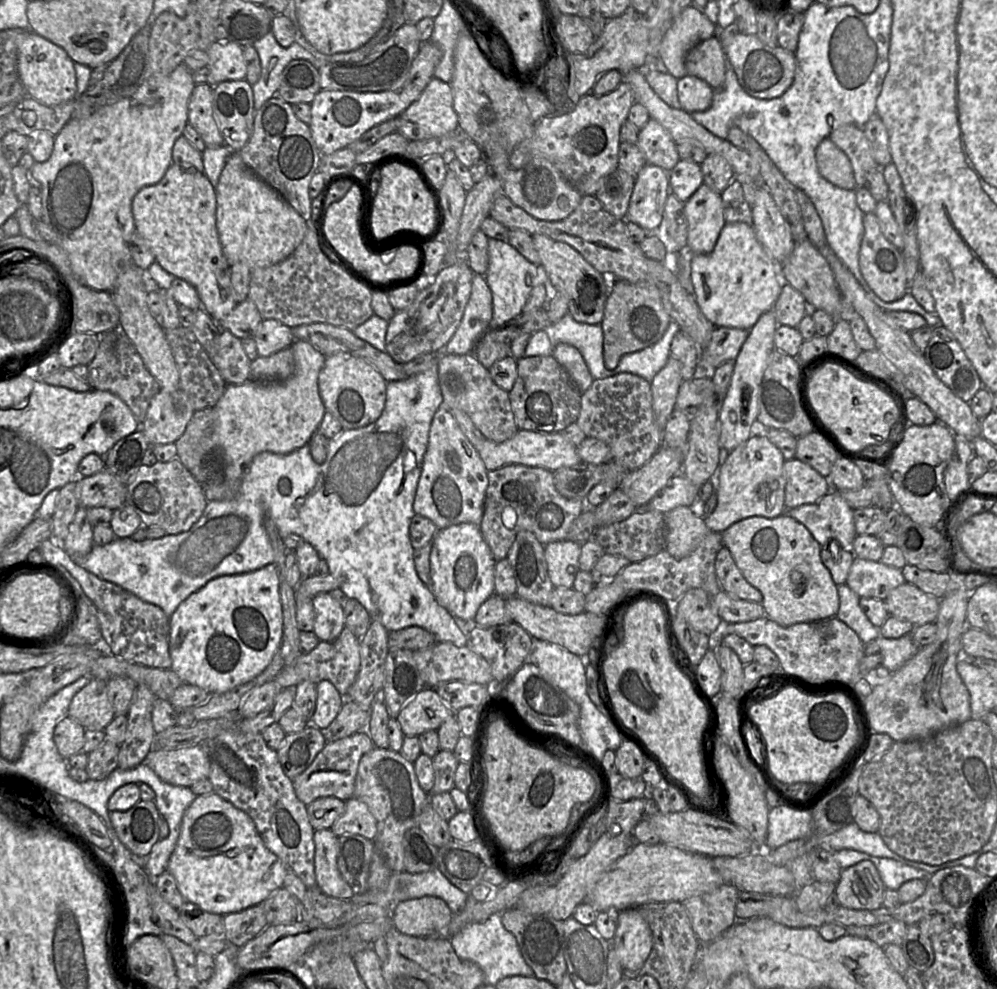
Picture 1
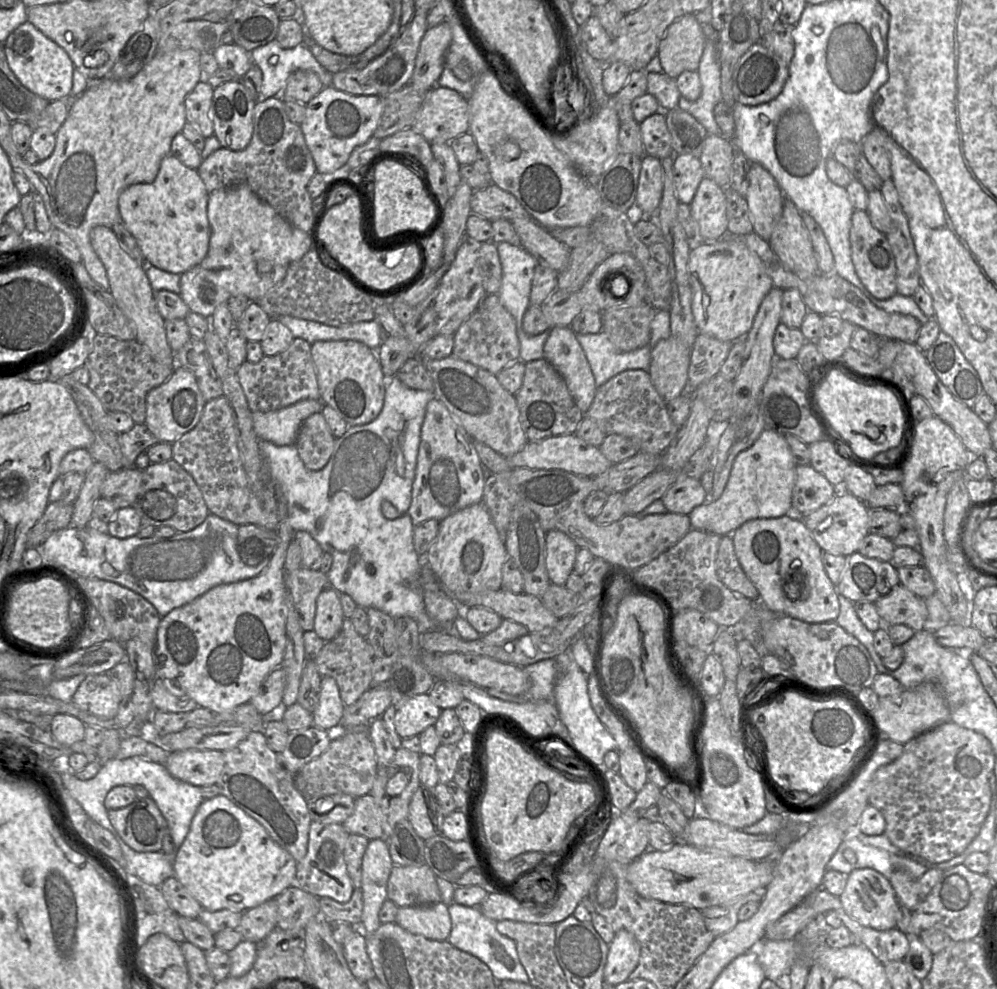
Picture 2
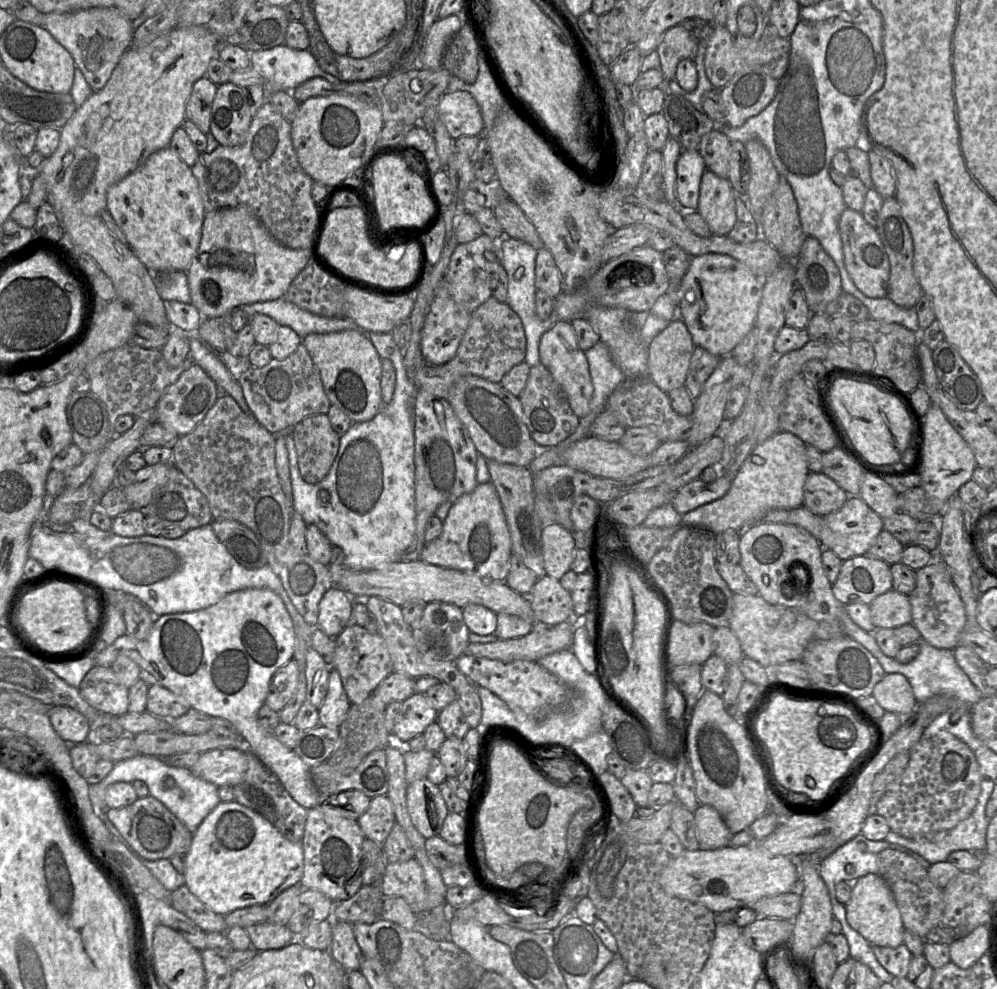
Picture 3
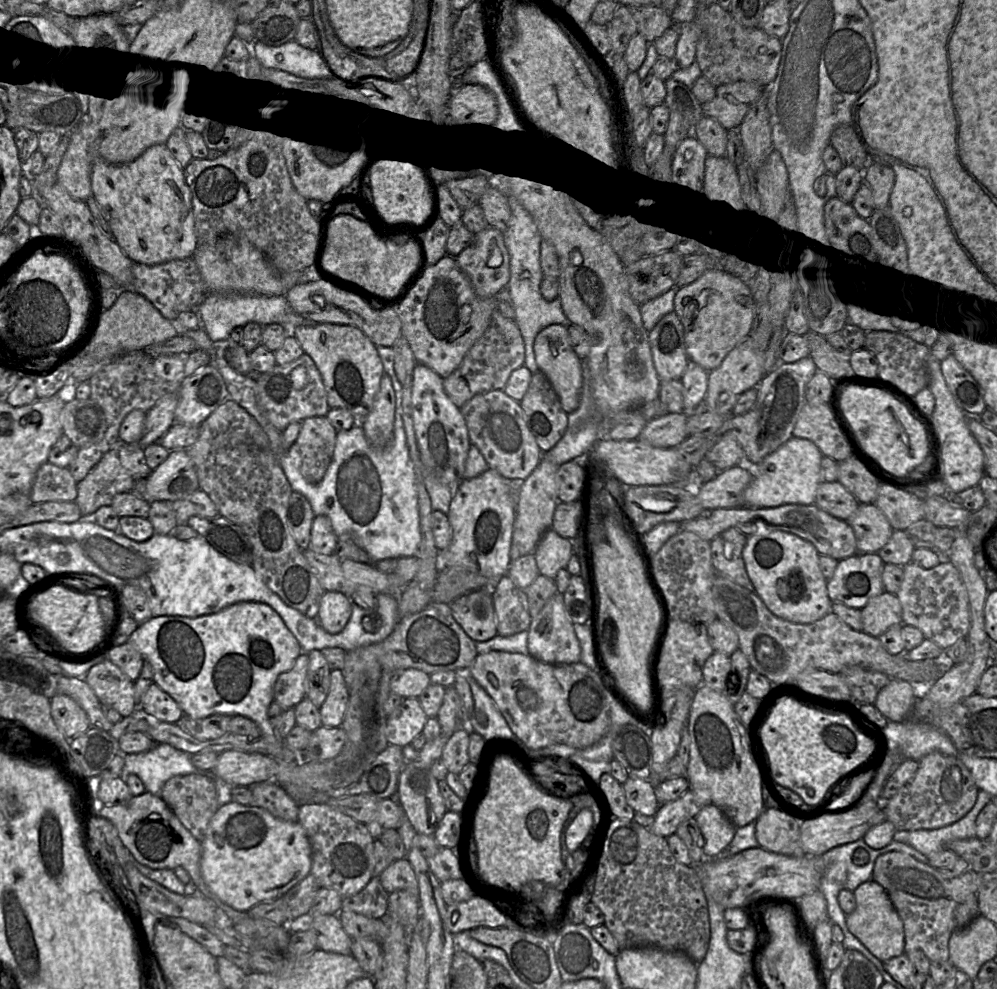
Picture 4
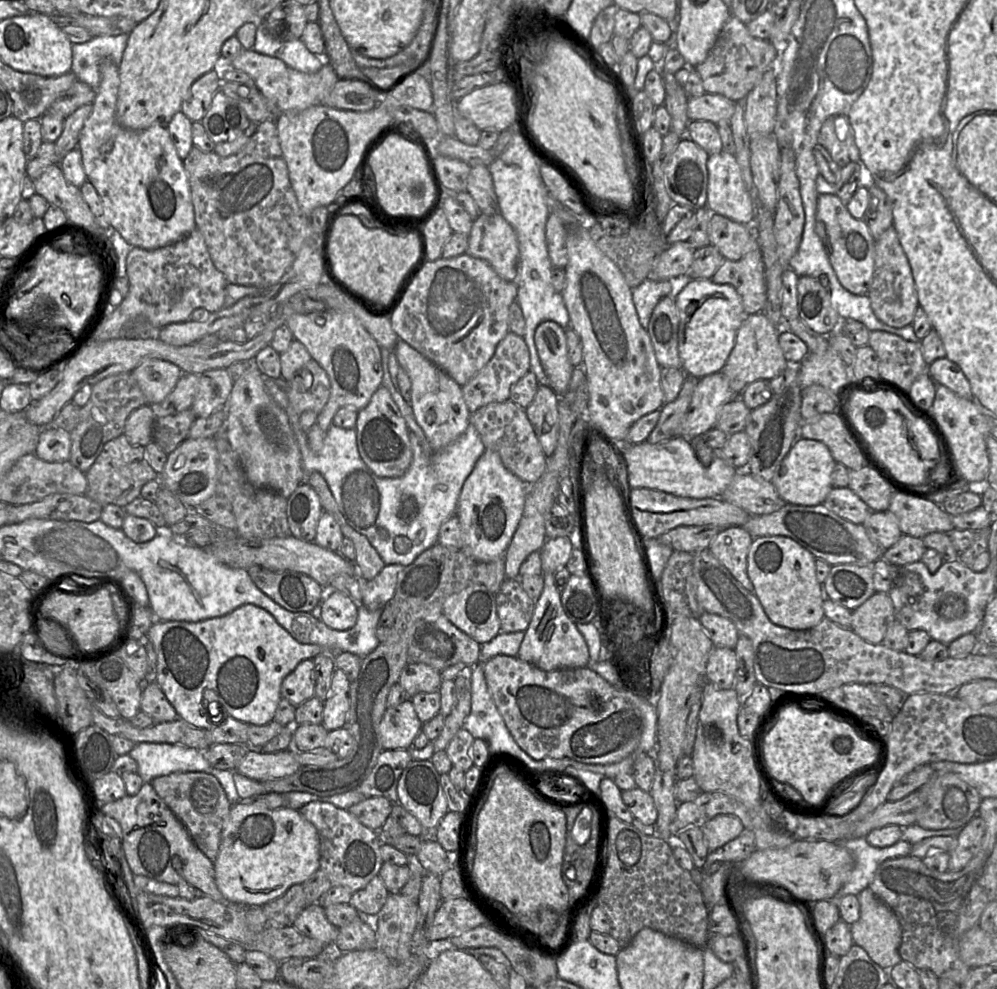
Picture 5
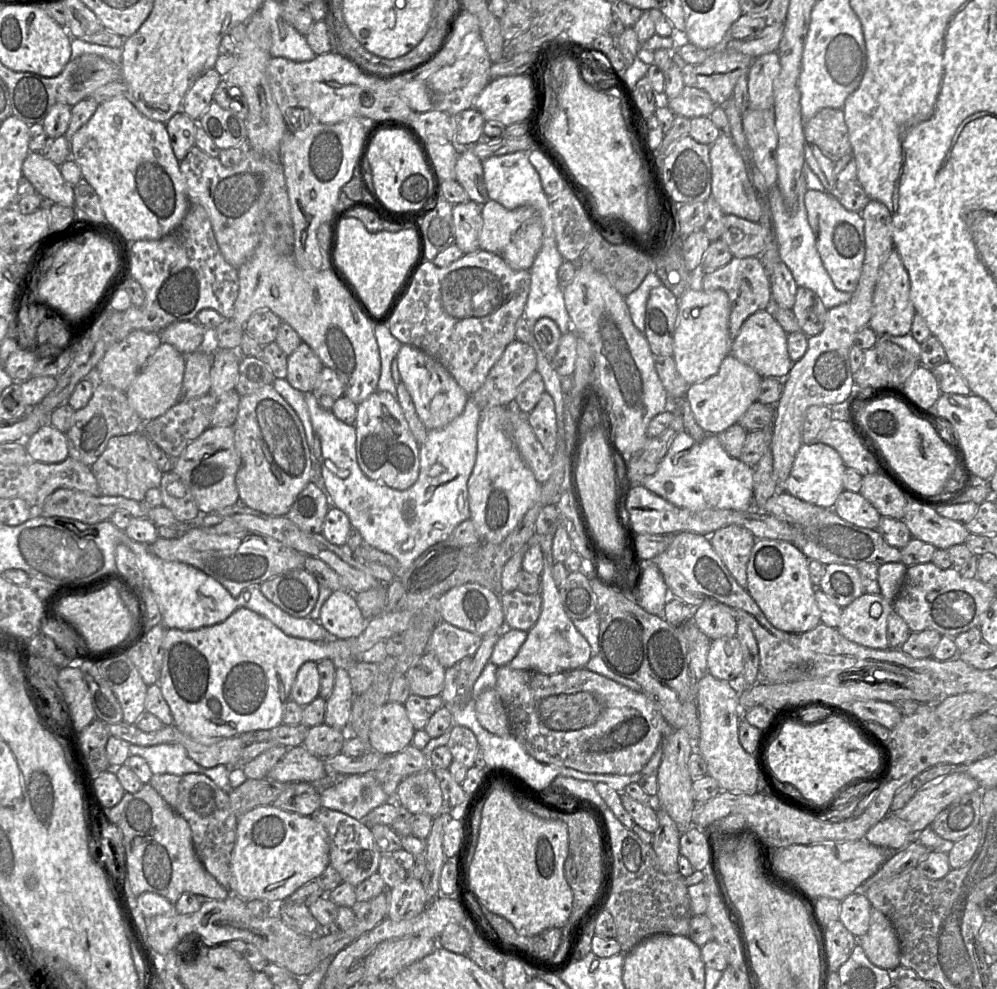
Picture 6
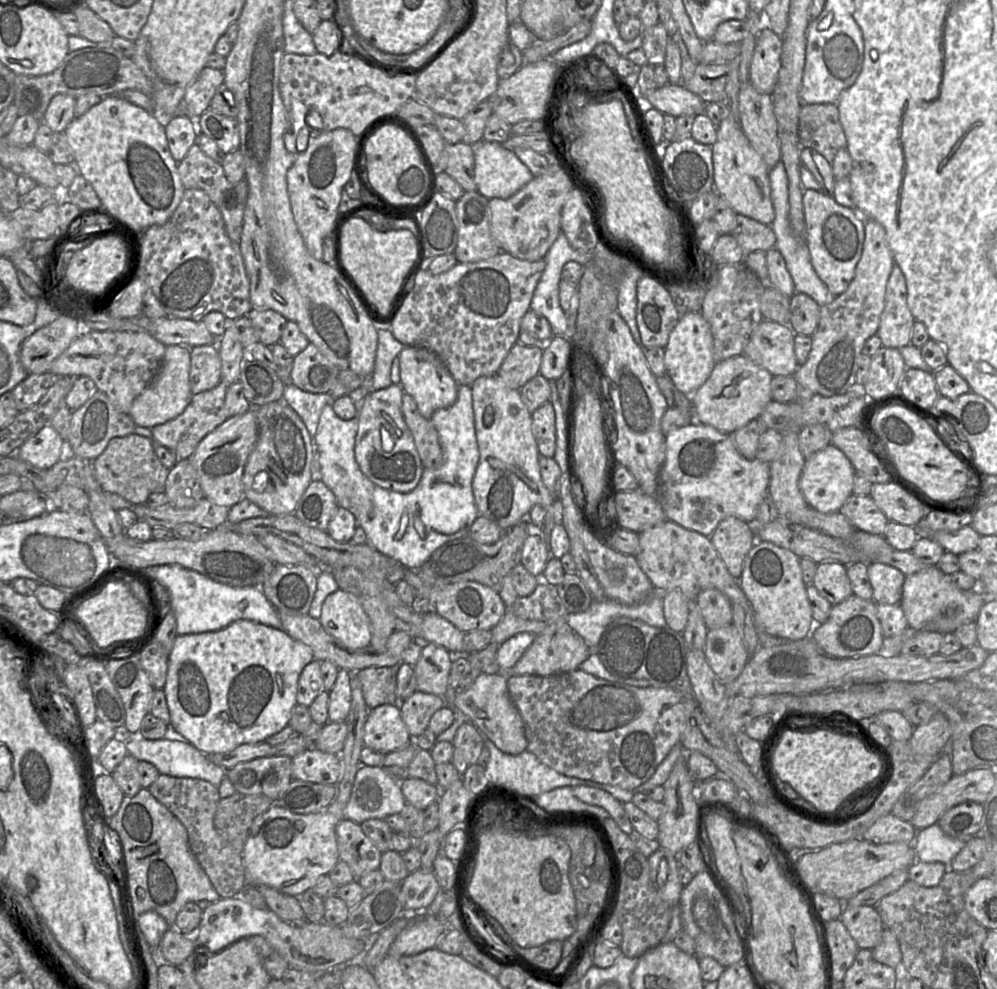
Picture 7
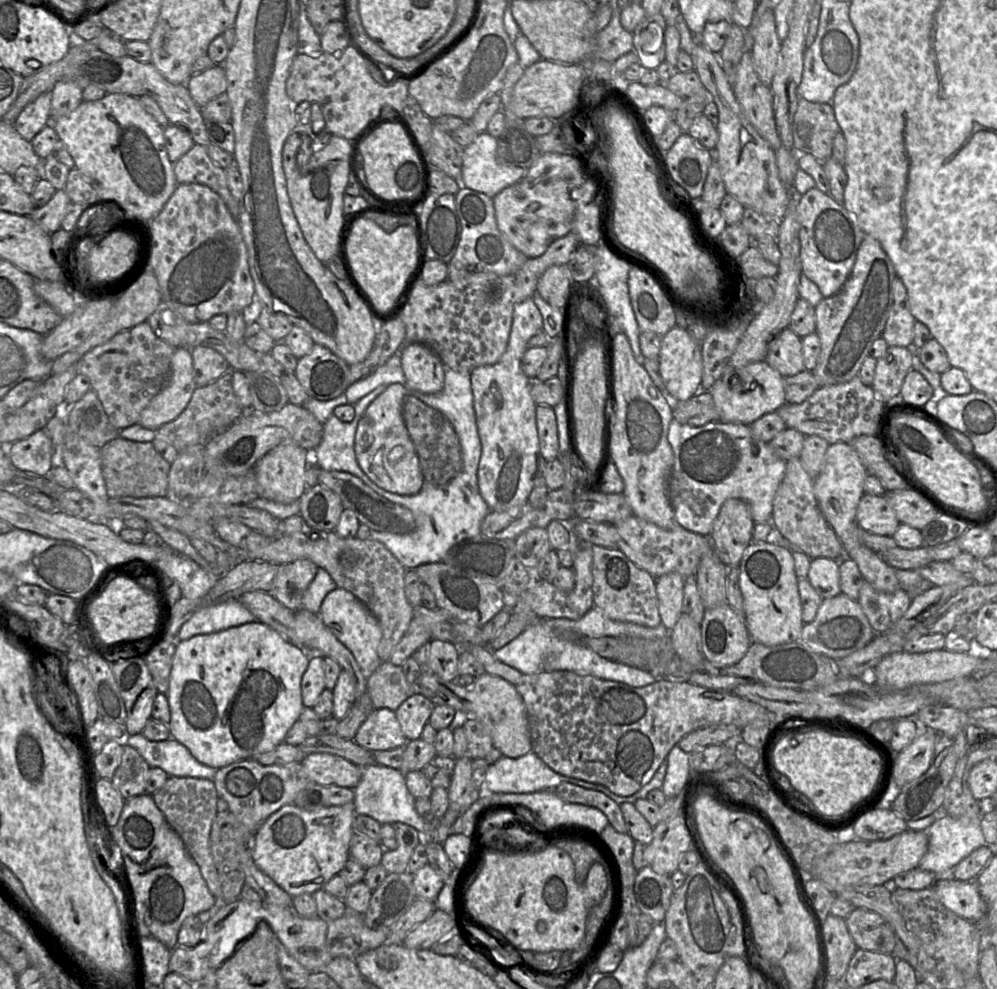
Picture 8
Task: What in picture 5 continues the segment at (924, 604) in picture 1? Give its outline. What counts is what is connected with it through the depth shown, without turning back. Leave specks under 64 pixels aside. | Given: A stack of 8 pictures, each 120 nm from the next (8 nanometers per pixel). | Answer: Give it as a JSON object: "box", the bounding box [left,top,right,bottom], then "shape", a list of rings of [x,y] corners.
{"box":[851,591,894,644],"shape":[[[876,591],[852,611],[851,629],[863,640],[881,644],[888,626],[894,620],[894,606],[889,593]]]}

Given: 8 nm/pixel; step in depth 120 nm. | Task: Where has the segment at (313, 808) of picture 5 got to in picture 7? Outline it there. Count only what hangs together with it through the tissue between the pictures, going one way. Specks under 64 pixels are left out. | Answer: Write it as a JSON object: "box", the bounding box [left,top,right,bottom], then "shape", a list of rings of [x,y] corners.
{"box":[335,819,382,879],"shape":[[[342,819],[335,833],[339,860],[349,865],[356,879],[379,869],[382,853],[364,834],[360,824]]]}

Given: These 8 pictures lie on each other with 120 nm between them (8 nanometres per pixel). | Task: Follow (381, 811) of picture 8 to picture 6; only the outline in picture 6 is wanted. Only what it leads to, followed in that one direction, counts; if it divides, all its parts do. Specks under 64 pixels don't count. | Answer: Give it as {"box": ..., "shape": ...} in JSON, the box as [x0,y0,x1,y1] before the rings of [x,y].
{"box":[319,773,391,821],"shape":[[[372,773],[347,775],[332,787],[319,792],[321,807],[342,812],[359,821],[365,821],[369,812],[391,801]]]}

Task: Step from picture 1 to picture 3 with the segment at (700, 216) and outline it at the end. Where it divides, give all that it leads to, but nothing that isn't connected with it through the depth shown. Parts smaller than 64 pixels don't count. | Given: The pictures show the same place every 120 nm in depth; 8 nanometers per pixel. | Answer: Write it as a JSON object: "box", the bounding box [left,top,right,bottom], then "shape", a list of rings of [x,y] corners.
{"box":[697,170,736,236],"shape":[[[710,170],[703,173],[697,212],[705,220],[712,235],[727,236],[736,222],[736,193],[727,178]]]}

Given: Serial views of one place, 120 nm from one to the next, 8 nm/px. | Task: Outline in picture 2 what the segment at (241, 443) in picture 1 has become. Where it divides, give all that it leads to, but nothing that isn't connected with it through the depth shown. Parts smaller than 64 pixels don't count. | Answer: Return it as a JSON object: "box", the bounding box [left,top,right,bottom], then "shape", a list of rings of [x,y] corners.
{"box":[253,399,323,446],"shape":[[[306,399],[279,410],[253,412],[255,433],[260,441],[278,446],[293,445],[304,420],[320,412],[323,405],[321,399]]]}

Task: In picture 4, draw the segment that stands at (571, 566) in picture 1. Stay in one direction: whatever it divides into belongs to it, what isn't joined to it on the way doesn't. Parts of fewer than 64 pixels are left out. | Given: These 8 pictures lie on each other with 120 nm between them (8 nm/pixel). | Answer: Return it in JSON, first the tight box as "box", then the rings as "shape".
{"box":[533,528,573,579],"shape":[[[550,528],[541,537],[533,554],[539,574],[554,579],[560,569],[567,567],[573,555],[573,544]]]}

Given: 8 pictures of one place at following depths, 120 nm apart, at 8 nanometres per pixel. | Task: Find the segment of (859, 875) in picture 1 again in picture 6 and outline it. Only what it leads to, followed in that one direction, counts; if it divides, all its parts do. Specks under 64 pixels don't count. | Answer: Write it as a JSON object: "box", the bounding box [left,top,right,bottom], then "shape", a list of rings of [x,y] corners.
{"box":[857,906,900,970],"shape":[[[871,906],[868,931],[857,938],[867,958],[874,965],[892,970],[900,965],[899,941],[891,921]]]}

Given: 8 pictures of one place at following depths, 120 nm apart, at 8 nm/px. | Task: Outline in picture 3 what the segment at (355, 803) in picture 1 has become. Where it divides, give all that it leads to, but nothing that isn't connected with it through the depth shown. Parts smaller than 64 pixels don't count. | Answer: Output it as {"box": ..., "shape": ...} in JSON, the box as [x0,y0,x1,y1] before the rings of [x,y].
{"box":[357,795,396,845],"shape":[[[386,795],[372,798],[368,810],[357,822],[365,838],[382,845],[396,823],[389,798]]]}

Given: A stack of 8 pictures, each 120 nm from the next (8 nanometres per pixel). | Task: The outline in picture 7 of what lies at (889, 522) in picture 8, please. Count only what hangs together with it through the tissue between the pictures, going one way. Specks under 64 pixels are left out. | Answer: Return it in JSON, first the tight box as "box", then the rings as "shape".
{"box":[839,495,889,535],"shape":[[[850,495],[839,512],[847,517],[856,529],[871,534],[884,535],[889,522],[870,496]]]}

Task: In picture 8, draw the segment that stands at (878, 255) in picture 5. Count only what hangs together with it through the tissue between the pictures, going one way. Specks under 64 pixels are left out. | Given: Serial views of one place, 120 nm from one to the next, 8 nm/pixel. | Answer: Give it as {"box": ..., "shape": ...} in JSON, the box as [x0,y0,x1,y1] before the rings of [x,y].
{"box":[882,275,916,347],"shape":[[[897,275],[893,280],[893,304],[882,332],[888,346],[907,347],[914,338],[916,319],[909,310],[906,287]]]}

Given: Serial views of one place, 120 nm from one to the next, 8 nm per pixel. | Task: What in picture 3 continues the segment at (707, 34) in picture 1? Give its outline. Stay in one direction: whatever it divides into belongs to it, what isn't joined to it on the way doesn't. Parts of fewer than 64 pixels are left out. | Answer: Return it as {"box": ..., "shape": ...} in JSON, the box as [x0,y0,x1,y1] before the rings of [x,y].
{"box":[656,25,698,81],"shape":[[[682,25],[673,26],[665,32],[656,51],[665,81],[671,81],[675,79],[678,64],[682,60],[695,59],[698,53],[697,37]]]}

